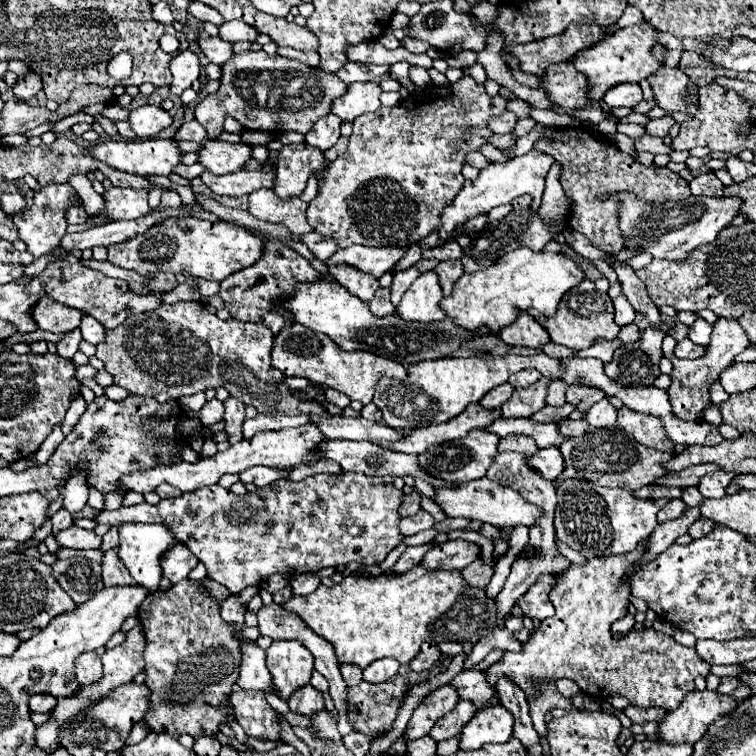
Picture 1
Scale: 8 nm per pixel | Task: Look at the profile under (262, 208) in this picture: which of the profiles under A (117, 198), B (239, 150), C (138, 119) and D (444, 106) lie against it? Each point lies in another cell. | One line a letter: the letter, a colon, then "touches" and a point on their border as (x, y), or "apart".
A: apart
B: apart
C: apart
D: touches (307, 219)

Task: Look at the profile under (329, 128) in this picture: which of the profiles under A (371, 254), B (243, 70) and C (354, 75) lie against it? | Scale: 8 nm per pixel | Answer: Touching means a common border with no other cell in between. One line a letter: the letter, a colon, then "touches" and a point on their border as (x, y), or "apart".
A: apart
B: touches (316, 122)
C: apart

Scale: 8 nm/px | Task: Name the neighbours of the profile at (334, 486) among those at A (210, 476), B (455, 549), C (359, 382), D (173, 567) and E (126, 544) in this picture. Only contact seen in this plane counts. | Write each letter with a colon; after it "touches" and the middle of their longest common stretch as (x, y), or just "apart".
A: touches (200, 487)
B: apart
C: apart
D: touches (190, 550)
E: touches (152, 523)

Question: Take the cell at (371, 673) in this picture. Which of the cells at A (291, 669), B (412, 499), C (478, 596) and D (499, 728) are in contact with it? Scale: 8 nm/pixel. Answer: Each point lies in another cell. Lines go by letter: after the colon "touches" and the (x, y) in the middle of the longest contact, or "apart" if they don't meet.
A: apart
B: apart
C: touches (384, 657)
D: apart

